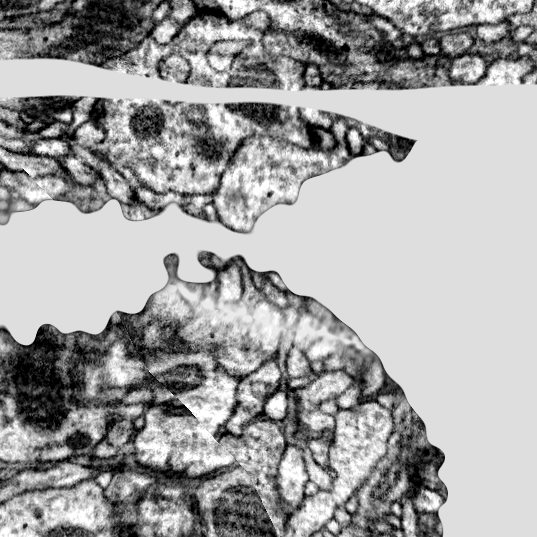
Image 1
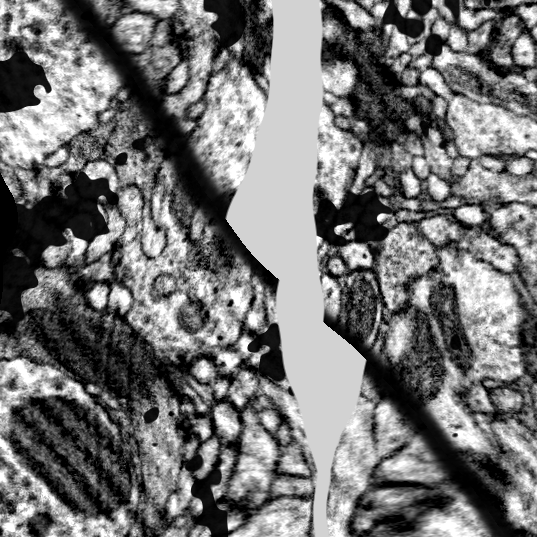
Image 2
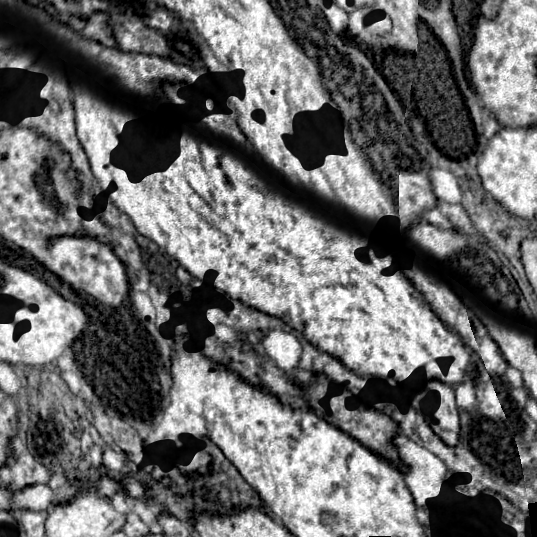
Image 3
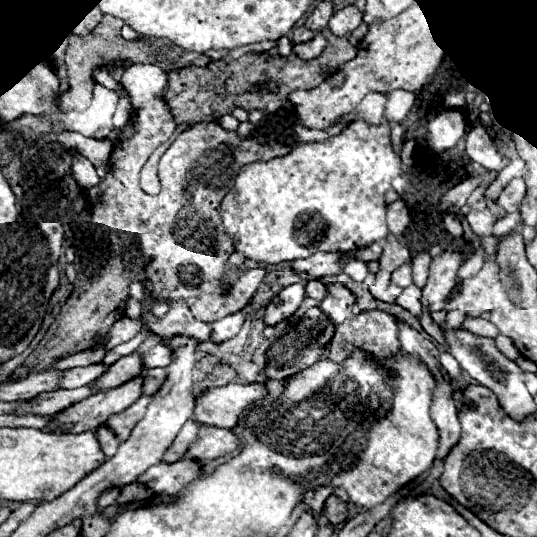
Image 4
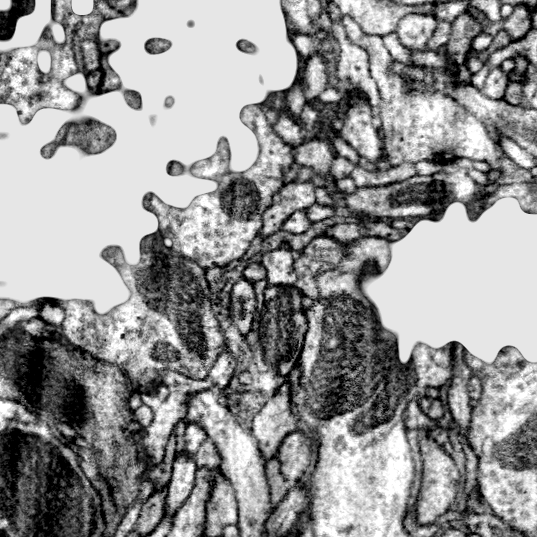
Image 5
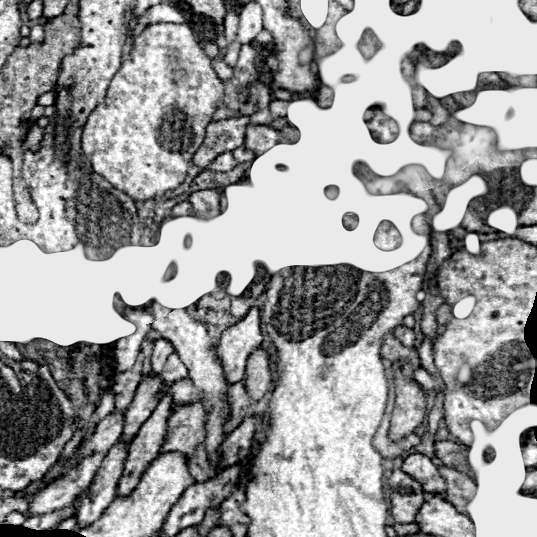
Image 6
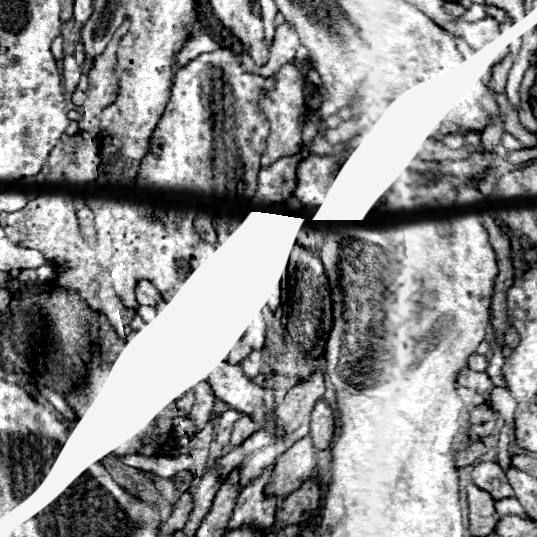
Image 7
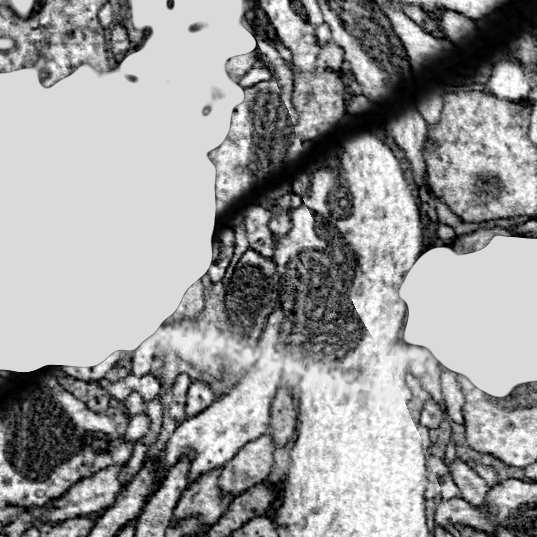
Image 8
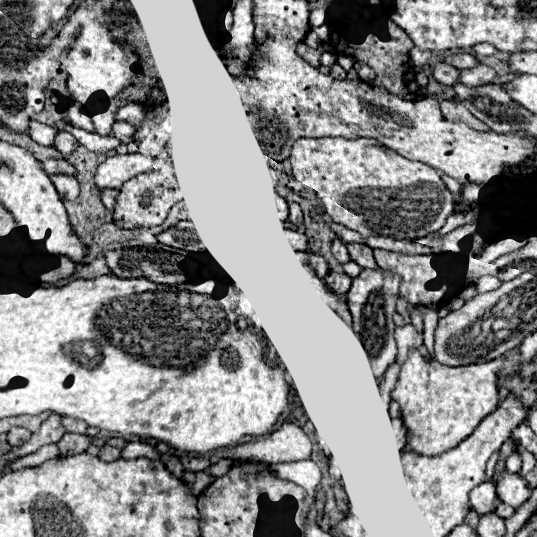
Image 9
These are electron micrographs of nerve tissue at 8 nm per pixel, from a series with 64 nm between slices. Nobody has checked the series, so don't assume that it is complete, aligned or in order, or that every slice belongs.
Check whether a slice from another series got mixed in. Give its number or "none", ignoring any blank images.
3

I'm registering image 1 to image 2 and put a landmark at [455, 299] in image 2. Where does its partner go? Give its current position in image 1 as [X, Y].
[198, 388]

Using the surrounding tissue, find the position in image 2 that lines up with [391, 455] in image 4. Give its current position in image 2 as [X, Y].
[484, 322]

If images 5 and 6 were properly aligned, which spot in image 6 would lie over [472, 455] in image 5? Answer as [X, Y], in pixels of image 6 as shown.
[441, 382]

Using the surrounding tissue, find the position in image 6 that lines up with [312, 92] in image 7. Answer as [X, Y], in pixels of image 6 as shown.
[267, 73]

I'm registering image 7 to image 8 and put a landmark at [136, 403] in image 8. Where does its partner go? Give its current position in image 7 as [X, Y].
[183, 479]

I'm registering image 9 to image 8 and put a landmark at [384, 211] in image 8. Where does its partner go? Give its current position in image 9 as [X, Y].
[221, 407]

